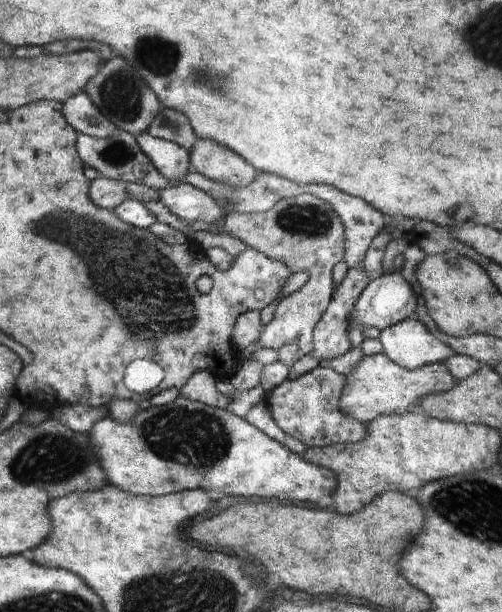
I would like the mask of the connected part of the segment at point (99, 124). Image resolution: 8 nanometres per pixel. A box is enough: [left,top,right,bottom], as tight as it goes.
[62,92,117,139]

